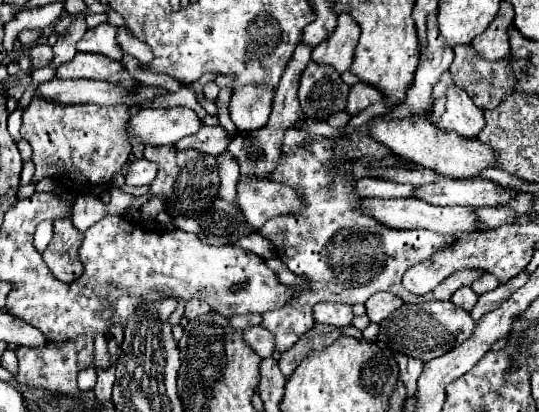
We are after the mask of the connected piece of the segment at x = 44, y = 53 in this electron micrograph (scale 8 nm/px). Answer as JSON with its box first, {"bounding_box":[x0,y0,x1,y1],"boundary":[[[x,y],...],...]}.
{"bounding_box":[30,43,52,69],"boundary":[[[46,43],[34,45],[34,47],[30,49],[30,61],[32,61],[32,67],[34,67],[34,69],[40,69],[40,67],[48,65],[50,59],[52,59],[52,47],[48,47]]]}

